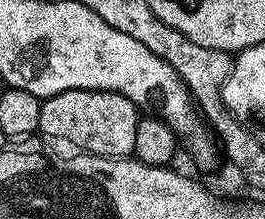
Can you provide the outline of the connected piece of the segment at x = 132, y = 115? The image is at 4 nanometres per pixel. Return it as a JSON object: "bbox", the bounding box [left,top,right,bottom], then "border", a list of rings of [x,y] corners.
{"bbox":[39,89,138,159],"border":[[[71,89],[43,98],[40,105],[39,132],[45,138],[57,137],[60,141],[69,141],[73,150],[99,157],[128,159],[133,156],[138,106],[129,97],[101,89]]]}

